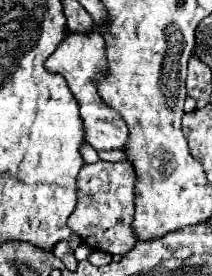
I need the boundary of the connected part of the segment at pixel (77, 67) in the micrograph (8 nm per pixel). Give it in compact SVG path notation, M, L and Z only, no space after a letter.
M92 30L90 34L68 34L66 40L58 46L58 50L46 60L46 66L50 72L60 72L66 78L68 88L78 102L80 116L86 128L86 142L92 144L98 152L122 150L128 144L128 126L120 118L120 114L116 114L116 110L110 110L110 106L104 104L104 100L96 92L94 74L100 64L106 64L104 40L96 30Z

